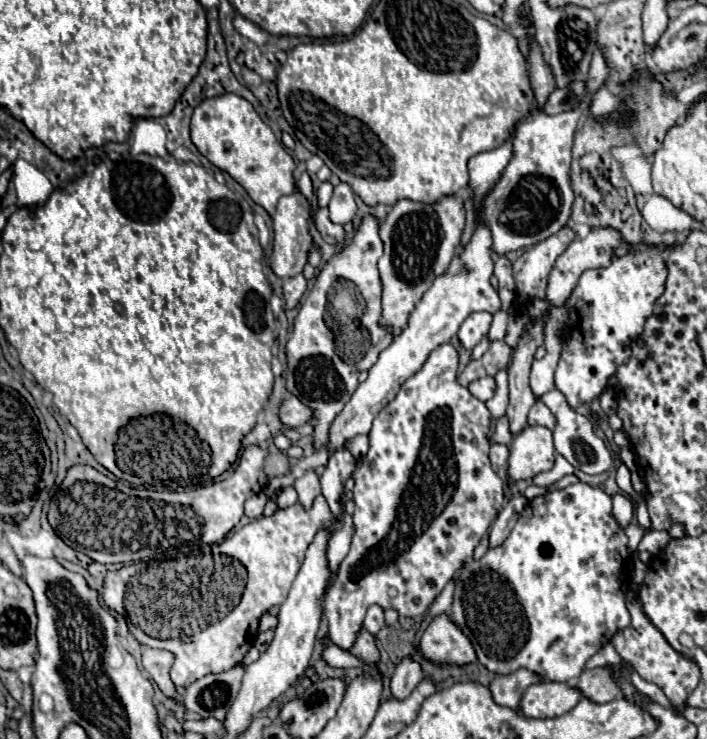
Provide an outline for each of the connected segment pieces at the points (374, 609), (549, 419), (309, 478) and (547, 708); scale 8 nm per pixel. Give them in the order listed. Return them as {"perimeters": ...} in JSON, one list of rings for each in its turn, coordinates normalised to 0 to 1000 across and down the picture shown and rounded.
{"perimeters":[[[[535,819],[521,821],[518,838],[515,838],[515,851],[521,851],[523,857],[532,859],[540,848],[543,848],[543,824],[535,821]]],[[[758,543],[750,553],[750,562],[747,562],[747,575],[755,578],[755,575],[769,575],[775,581],[784,581],[786,575],[786,567],[781,562],[781,556],[767,545],[767,543]]],[[[436,637],[430,645],[416,651],[416,662],[421,667],[421,681],[436,689],[453,670],[453,648],[444,637]]],[[[772,919],[744,932],[736,949],[736,962],[744,970],[755,970],[755,973],[789,970],[803,965],[820,949],[820,943],[823,938],[815,930]]]]}

